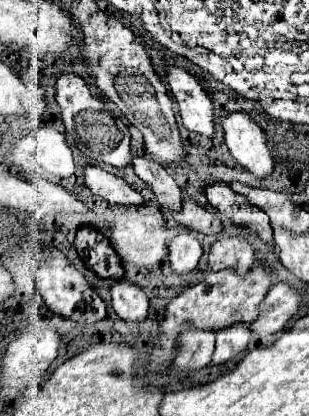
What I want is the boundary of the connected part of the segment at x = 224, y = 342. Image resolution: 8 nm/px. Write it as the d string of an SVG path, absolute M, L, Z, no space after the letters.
M232 325L232 329L220 329L216 333L216 349L212 355L214 365L222 365L242 353L250 343L250 327L248 325Z

